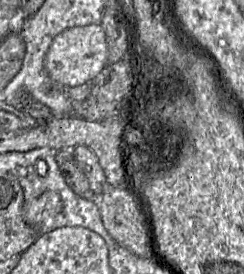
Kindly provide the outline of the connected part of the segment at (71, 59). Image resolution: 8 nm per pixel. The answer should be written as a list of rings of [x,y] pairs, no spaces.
[[[101,23],[72,27],[61,32],[53,39],[44,61],[49,78],[65,86],[91,82],[107,64],[108,47]]]

